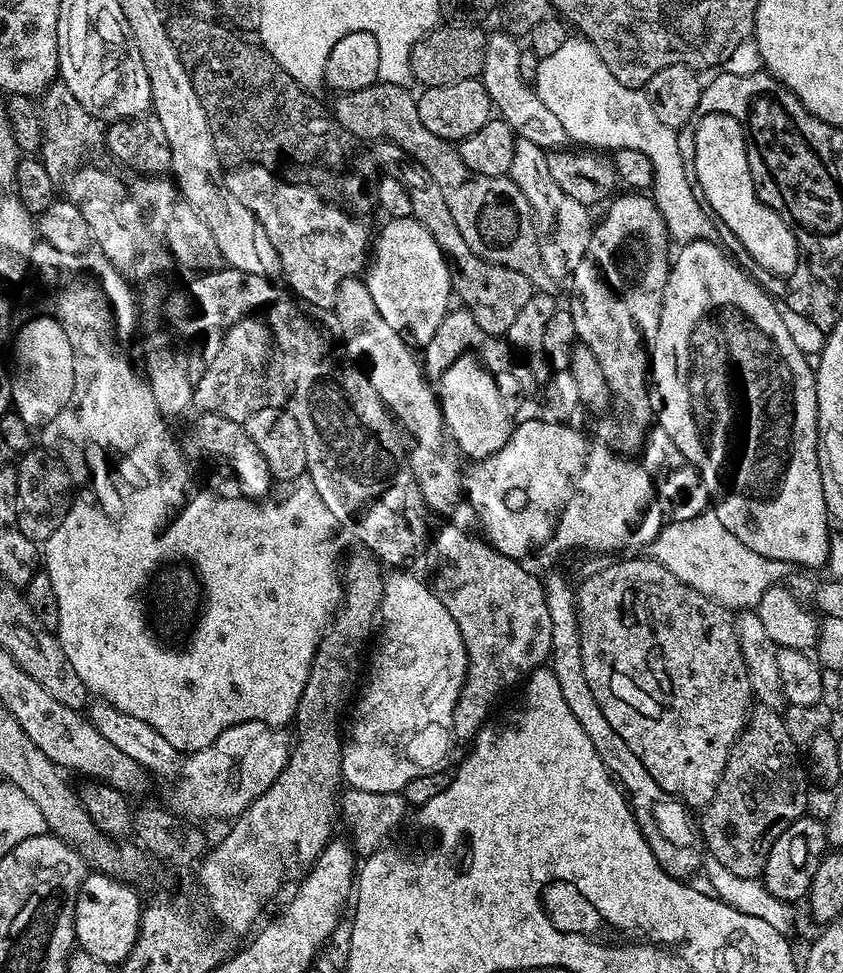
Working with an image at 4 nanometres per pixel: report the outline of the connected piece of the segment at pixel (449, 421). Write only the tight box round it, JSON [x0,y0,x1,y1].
[438,355,513,461]

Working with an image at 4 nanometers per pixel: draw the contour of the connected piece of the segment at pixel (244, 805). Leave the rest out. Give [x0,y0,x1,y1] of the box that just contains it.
[171,720,293,822]

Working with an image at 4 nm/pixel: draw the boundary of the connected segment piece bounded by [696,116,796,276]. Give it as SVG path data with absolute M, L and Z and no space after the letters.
M708 116L704 124L700 124L700 140L696 140L696 168L700 168L700 184L704 184L704 192L708 192L708 200L716 204L716 212L736 228L734 235L740 236L752 252L756 252L754 259L758 262L758 269L772 270L779 276L782 270L794 267L796 252L794 242L796 235L788 228L788 221L783 215L780 216L768 202L756 201L756 196L752 196L752 180L748 180L748 164L744 164L744 143L740 139L740 127L734 120L727 120L724 116Z

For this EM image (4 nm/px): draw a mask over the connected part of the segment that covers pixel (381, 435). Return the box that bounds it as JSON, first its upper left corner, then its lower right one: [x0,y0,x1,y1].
[193,298,430,568]

